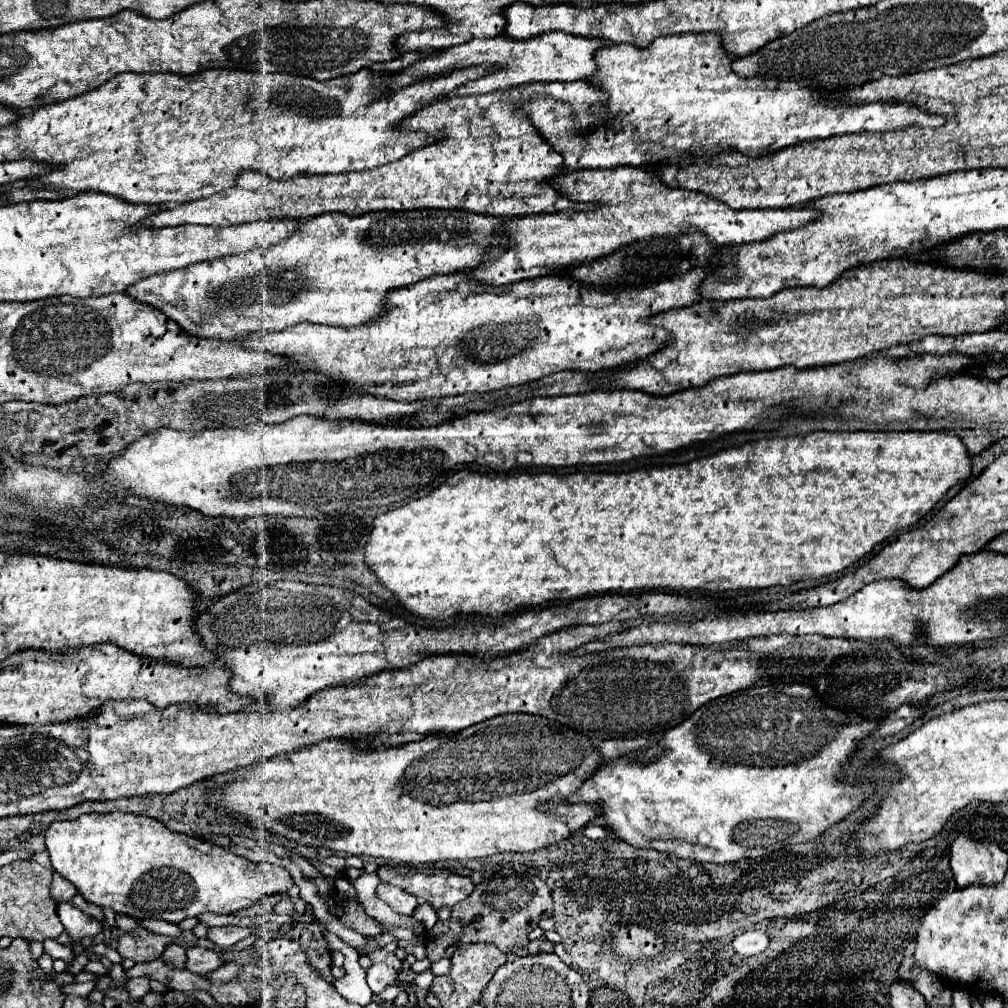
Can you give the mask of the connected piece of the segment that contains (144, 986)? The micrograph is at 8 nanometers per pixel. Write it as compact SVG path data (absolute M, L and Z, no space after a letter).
M130 978L130 980L126 982L126 990L128 990L128 994L130 994L134 1000L142 1000L144 994L150 992L148 978Z

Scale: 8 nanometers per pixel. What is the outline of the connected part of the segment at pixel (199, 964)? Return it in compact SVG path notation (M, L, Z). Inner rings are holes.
M200 946L188 948L186 956L188 956L186 968L194 974L208 974L212 970L218 970L224 962L220 954L212 952L212 950L206 950L206 948L200 948Z

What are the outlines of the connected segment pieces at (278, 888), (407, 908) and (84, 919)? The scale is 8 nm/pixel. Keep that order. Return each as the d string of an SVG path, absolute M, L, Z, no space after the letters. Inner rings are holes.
M92 812L68 822L52 822L46 830L46 848L50 852L52 868L72 882L88 902L100 908L112 908L116 914L126 914L136 920L152 918L178 924L184 918L198 916L202 912L234 914L270 894L286 894L292 886L290 874L280 866L246 860L222 846L176 834L158 820L136 814Z
M384 882L378 884L376 896L378 896L380 900L384 900L396 914L408 914L408 916L410 916L410 914L414 912L416 904L418 904L412 894L400 890L400 888L396 888L396 886L384 884Z
M70 902L58 904L58 916L60 922L64 924L66 934L72 940L80 940L84 936L98 936L102 932L102 924L96 918L84 914L80 908L76 908Z

